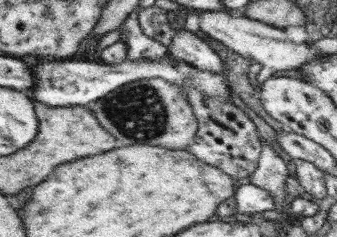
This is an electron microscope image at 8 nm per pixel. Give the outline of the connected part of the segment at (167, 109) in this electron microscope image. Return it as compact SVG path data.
M161 78L126 83L119 90L85 105L121 145L161 145L167 149L186 149L196 136L196 115L181 86Z

